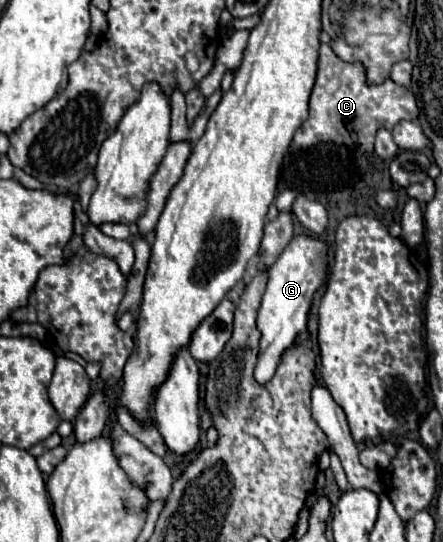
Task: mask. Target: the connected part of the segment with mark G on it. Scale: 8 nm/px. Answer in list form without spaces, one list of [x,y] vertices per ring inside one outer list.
[[[297,235],[285,247],[285,253],[277,257],[277,265],[269,269],[269,281],[263,295],[263,303],[259,309],[257,325],[261,331],[261,349],[259,361],[255,365],[255,379],[257,383],[267,383],[275,369],[279,355],[293,345],[297,333],[307,327],[307,315],[313,303],[313,297],[319,287],[325,283],[327,271],[327,243],[313,235]]]

